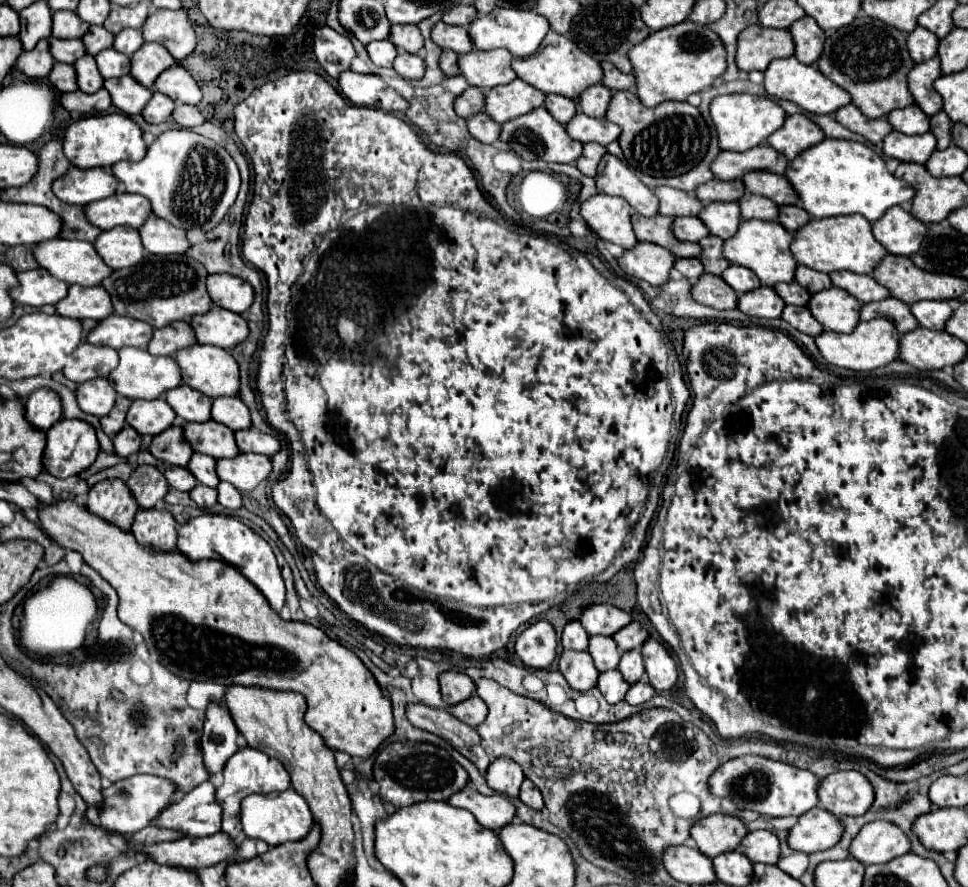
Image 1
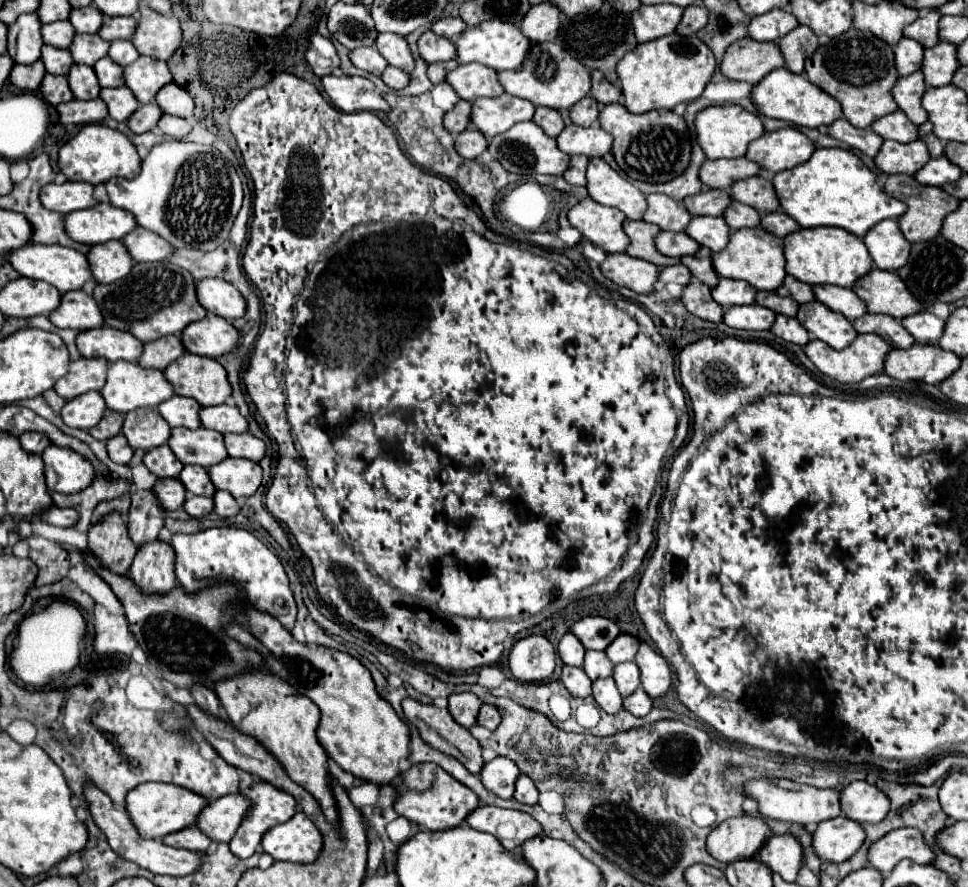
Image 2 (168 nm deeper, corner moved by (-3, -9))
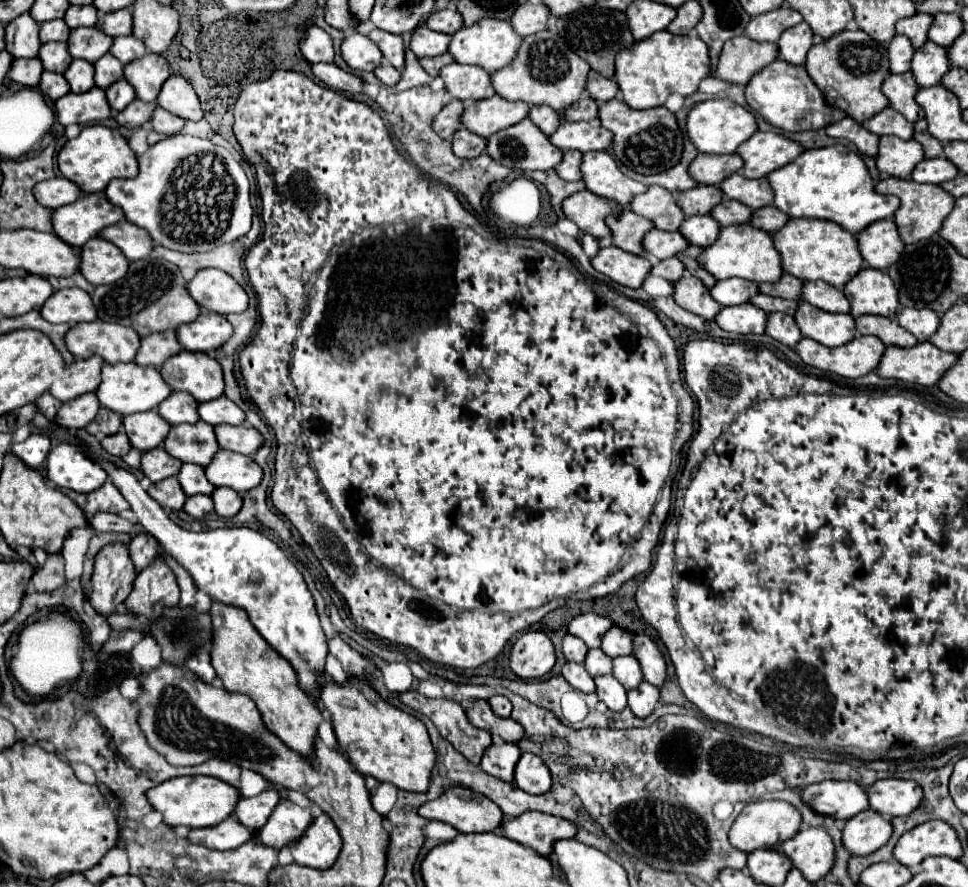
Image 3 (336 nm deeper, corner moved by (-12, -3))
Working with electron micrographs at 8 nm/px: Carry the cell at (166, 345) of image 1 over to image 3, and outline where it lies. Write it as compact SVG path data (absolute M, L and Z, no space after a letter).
M169 329L169 331L143 337L135 361L141 365L153 365L159 369L169 357L177 355L179 351L181 351L181 345L177 343L175 329Z

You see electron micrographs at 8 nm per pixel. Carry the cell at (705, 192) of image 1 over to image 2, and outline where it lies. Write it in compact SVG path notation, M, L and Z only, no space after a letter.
M704 189L692 197L684 199L684 207L692 217L696 215L722 215L724 209L732 203L728 191L716 191L716 189Z

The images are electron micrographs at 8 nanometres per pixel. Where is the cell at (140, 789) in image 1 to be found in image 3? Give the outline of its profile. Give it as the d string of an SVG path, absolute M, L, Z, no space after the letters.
M173 777L169 781L159 783L157 787L147 791L147 801L153 809L157 809L163 815L163 823L169 827L187 825L191 829L195 827L211 827L221 823L221 819L229 817L235 803L239 799L239 791L215 777Z

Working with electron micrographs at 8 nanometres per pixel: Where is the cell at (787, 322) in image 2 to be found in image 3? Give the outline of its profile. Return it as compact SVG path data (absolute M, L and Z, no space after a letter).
M771 313L769 315L769 323L767 323L767 335L771 335L773 339L795 347L801 341L801 331L797 329L797 323L793 317L783 315L783 313Z

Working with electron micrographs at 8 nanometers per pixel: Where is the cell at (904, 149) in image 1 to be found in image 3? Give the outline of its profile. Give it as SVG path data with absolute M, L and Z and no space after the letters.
M881 137L877 153L877 169L889 177L909 179L917 163L925 159L921 143L915 139L903 141L899 137Z

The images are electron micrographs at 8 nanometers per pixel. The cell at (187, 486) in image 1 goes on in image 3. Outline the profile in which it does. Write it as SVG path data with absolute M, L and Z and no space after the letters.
M169 477L169 479L163 479L163 481L157 481L153 483L149 489L149 495L153 499L157 499L157 503L165 509L173 509L173 511L179 511L183 507L183 503L187 501L187 495L185 491L181 489L177 477Z

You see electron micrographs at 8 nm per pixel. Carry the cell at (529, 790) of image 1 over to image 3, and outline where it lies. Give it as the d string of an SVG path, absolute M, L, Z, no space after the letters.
M523 753L517 767L515 767L515 783L521 791L529 795L547 793L551 787L551 775L545 763L537 759L533 753Z

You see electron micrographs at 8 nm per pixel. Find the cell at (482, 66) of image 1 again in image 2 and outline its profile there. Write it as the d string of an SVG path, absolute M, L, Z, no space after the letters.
M480 63L458 65L454 71L446 73L446 83L464 101L474 101L478 97L498 97L504 93L496 81L496 71Z

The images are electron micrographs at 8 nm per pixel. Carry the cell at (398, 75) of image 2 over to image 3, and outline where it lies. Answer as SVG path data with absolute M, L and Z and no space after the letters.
M381 63L375 71L373 71L379 79L381 79L381 83L385 83L385 85L395 85L399 79L401 79L401 71L397 71L393 65L389 65L389 63Z

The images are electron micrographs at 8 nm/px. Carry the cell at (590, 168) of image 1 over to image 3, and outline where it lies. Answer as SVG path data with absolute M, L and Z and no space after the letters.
M565 151L561 165L557 165L555 169L561 175L561 179L565 179L565 181L581 181L583 179L581 161L583 161L581 151Z

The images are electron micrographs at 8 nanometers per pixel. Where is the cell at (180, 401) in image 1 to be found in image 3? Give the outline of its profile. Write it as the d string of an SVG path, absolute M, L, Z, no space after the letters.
M173 391L159 407L157 411L165 421L171 425L179 423L197 423L199 413L197 413L197 399L185 391Z

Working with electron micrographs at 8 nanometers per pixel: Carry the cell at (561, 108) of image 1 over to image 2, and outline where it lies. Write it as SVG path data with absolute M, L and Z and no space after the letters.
M536 107L532 123L540 125L540 129L548 137L558 137L560 129L564 129L564 121L562 121L560 113L556 109L548 109L548 107Z

